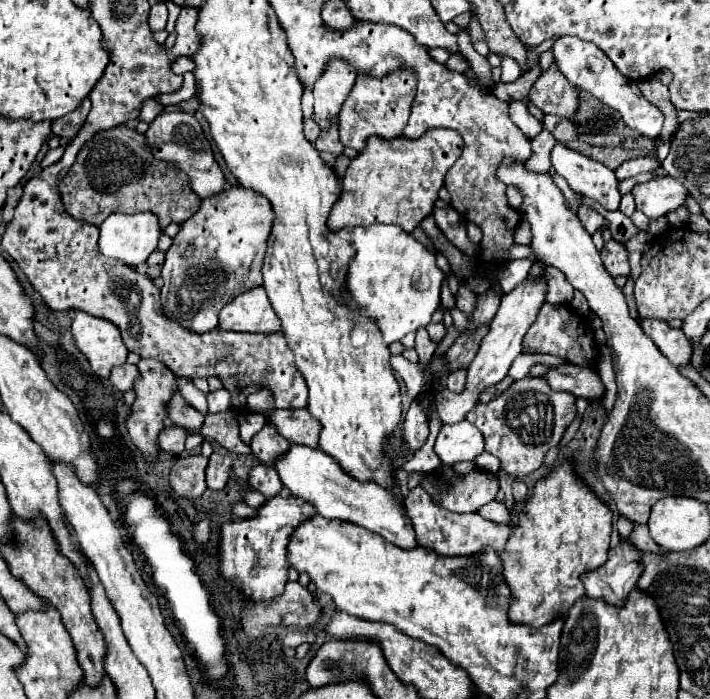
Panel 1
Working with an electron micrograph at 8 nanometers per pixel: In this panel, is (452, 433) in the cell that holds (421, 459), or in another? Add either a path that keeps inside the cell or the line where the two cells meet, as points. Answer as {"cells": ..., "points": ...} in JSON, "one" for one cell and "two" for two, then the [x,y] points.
{"cells":"two","points":[[442,424],[437,440],[435,440],[435,448],[433,448],[435,454],[439,456],[442,465]]}

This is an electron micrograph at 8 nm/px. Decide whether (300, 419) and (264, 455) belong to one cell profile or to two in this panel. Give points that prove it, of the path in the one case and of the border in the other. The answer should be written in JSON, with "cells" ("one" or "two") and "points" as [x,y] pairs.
{"cells":"two","points":[[268,421],[271,421],[274,424],[274,427],[277,427],[278,433],[281,434],[283,438],[286,438],[290,442],[290,444]]}

